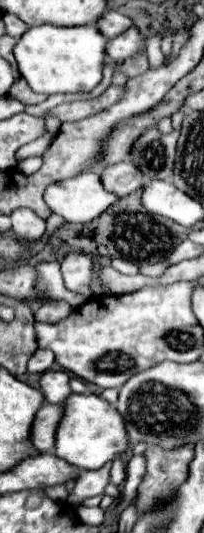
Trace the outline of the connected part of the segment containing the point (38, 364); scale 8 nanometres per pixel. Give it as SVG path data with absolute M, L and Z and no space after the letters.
M38 349L28 361L28 373L46 373L54 365L54 353L46 349Z

